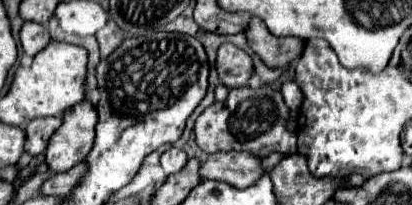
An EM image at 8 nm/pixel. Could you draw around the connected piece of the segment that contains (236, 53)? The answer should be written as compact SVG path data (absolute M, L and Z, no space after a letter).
M225 43L217 51L217 71L225 87L245 87L253 75L253 61L243 49L233 43Z

